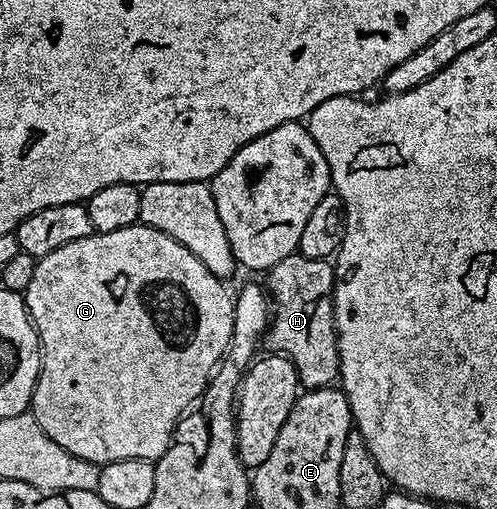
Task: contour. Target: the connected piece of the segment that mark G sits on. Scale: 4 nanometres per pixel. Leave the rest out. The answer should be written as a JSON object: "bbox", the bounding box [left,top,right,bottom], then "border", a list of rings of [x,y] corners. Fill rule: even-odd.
{"bbox":[23,225,234,464],"border":[[[137,225],[126,229],[114,229],[114,233],[93,233],[82,237],[82,241],[70,241],[62,249],[54,249],[46,257],[36,260],[34,277],[30,287],[23,293],[24,303],[28,306],[28,315],[36,326],[40,338],[40,375],[36,379],[36,388],[32,394],[30,414],[42,425],[42,429],[62,449],[74,453],[91,463],[106,464],[127,459],[151,459],[158,461],[168,452],[168,446],[174,441],[176,422],[188,406],[195,404],[208,387],[212,372],[228,349],[234,325],[234,295],[227,291],[225,284],[190,249],[178,245],[174,237],[166,237],[153,227]]]}

